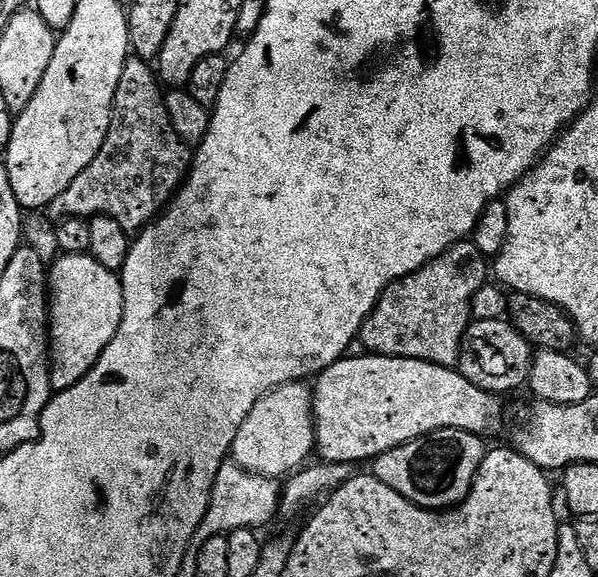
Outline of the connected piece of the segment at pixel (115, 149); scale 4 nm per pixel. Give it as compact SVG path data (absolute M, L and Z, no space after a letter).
M129 58L121 70L120 81L117 82L117 94L111 107L111 125L97 158L93 158L93 162L89 162L89 166L85 166L85 170L81 170L81 174L73 178L69 190L65 190L65 194L58 196L49 205L49 212L52 212L55 218L108 216L128 234L138 234L171 203L171 197L187 179L192 159L192 149L184 144L171 124L165 92L157 79L156 69L146 60Z

